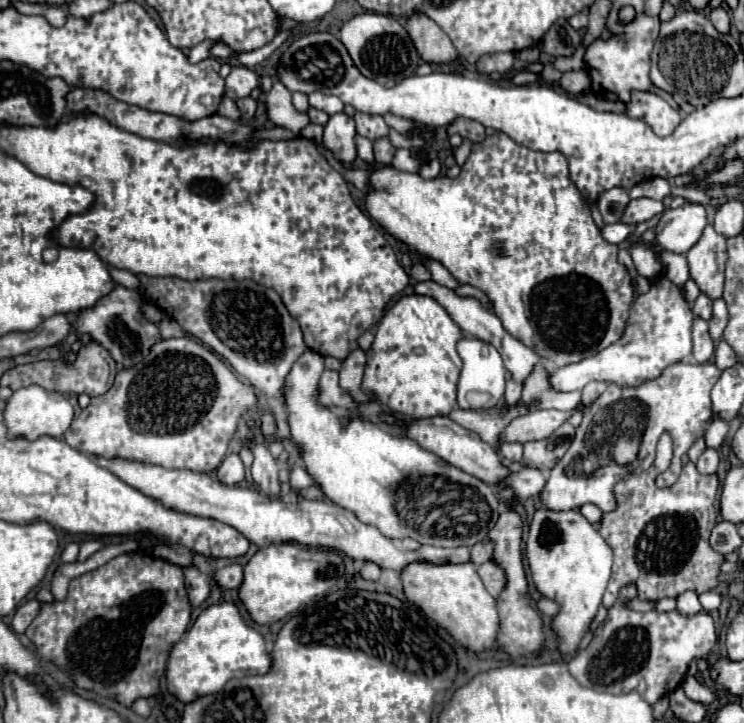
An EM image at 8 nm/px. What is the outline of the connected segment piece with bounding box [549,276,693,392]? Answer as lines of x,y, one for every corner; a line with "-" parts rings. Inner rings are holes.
661,276
651,284
651,290
645,296
637,296
637,300
633,302
629,324
621,340
607,346
593,358
585,358
579,364
569,364
553,370
549,376
549,384
555,392
573,392
581,390
591,380
637,386
643,380
657,378
663,368
691,354
691,326
693,314
689,310
689,304
685,302
683,290
675,286
667,276

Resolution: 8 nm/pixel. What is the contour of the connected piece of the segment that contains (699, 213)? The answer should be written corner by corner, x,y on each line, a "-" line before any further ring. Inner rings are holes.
685,202
677,210
665,210
661,222
655,226
657,248
659,250
671,250
671,252
677,252
677,254
685,254
699,242
707,224
709,224
709,218
707,218
707,210
705,210
703,204

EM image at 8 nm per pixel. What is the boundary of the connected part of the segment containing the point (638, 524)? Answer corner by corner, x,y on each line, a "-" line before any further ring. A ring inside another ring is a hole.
687,462
683,466
677,482
669,488
655,486
655,468
649,468
641,474
629,474
621,482
617,482
613,490
617,498
617,510
603,514
599,528
601,536
615,552
609,592
613,590
613,594
617,594
623,584
635,582
641,600
657,602
657,598
675,598
689,588
697,590
699,594
705,590
713,590
719,584
719,564
725,560
709,546
709,534
717,524
717,510
713,504
719,489
720,481
717,474
701,474
693,462

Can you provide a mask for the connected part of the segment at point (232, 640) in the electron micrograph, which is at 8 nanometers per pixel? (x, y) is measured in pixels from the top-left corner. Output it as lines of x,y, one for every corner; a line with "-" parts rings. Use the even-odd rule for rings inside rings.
221,602
203,610
191,630
171,650
167,660
167,686
181,702
193,702
221,690
231,678
267,674
271,664
273,656
267,652
265,636
247,624
237,604

